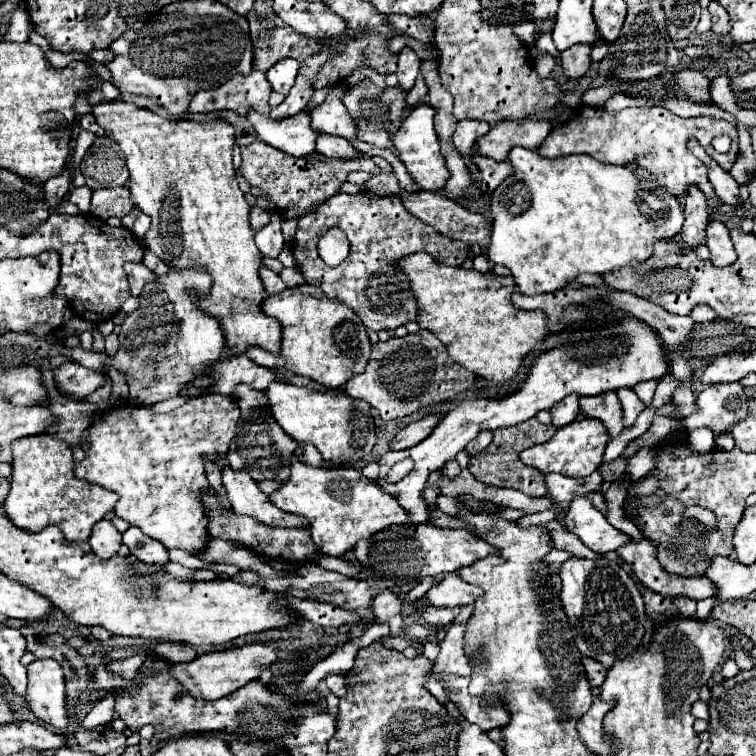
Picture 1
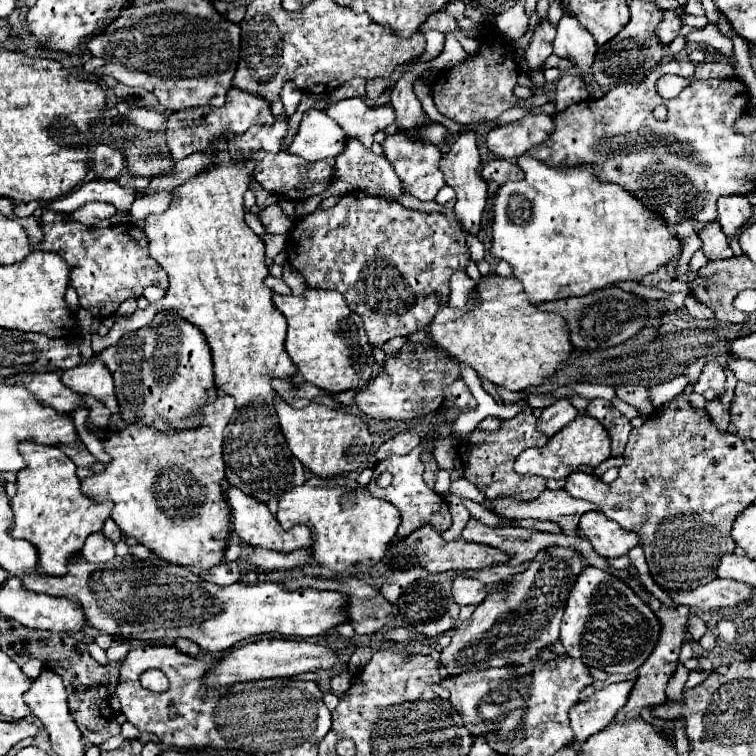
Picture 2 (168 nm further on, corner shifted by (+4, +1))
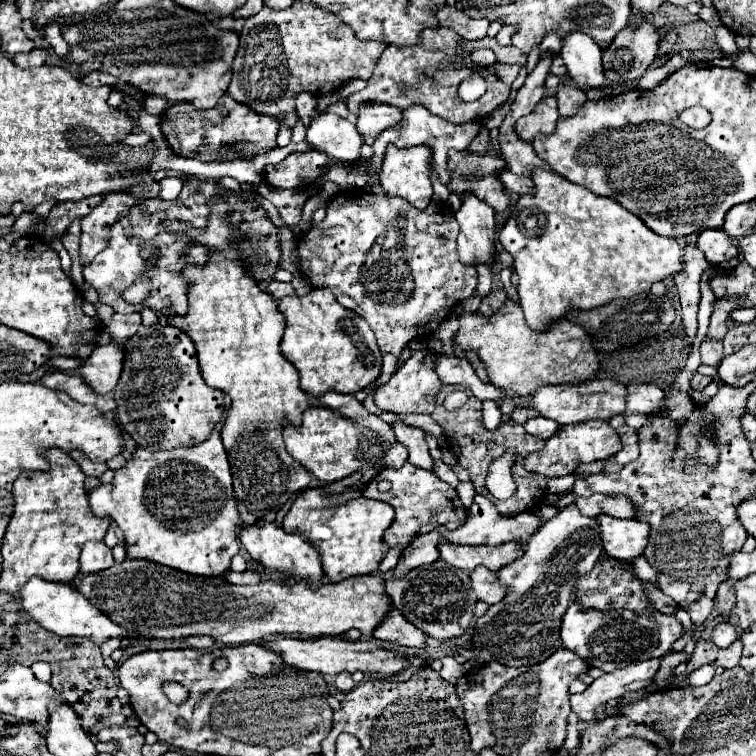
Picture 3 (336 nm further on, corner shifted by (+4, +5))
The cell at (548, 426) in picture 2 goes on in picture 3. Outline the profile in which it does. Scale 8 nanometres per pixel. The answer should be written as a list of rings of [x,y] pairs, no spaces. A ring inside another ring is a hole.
[[[534,417],[534,419],[528,419],[524,423],[524,429],[530,433],[530,435],[536,435],[540,439],[550,439],[556,429],[558,429],[558,423],[552,421],[552,419],[546,419],[546,417]]]

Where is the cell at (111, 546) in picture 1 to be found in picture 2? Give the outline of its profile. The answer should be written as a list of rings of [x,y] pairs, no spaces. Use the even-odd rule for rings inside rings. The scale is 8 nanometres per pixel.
[[[100,531],[92,533],[82,547],[82,555],[90,563],[106,563],[106,561],[114,559],[114,555],[116,555],[114,543],[108,537],[104,537],[104,533],[100,533]]]

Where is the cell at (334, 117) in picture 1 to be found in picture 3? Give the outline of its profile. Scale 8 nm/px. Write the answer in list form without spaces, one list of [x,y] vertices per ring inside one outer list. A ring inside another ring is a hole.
[[[362,105],[358,115],[358,131],[366,141],[376,139],[384,129],[396,127],[402,121],[402,111],[388,105]]]

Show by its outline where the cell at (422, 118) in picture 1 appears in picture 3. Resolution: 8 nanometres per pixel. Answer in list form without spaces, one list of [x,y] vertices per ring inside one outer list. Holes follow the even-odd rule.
[[[388,147],[380,171],[380,185],[388,197],[402,197],[416,209],[428,207],[432,199],[432,183],[428,157],[430,147]]]

